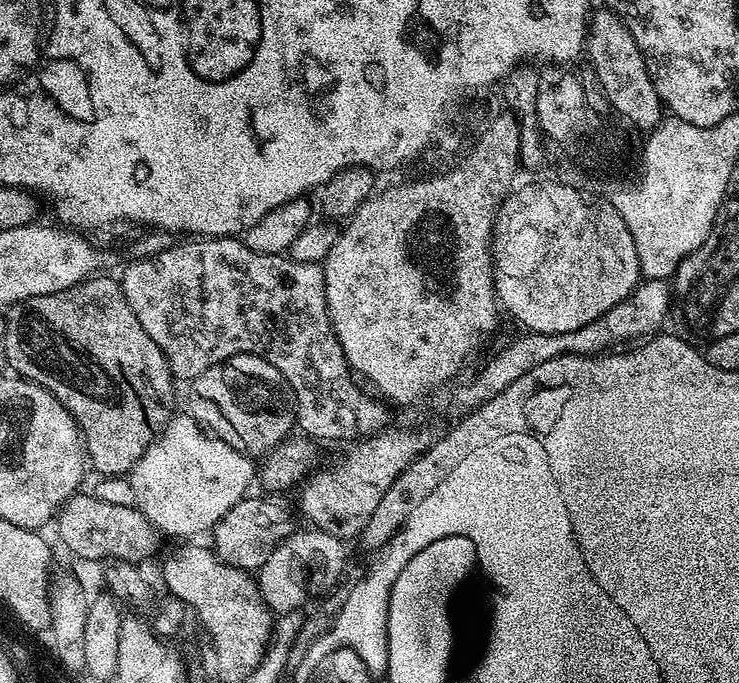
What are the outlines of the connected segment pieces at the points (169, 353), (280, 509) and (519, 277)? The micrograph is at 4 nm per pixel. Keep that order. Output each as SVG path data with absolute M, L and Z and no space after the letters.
M230 236L188 238L185 240L188 240L185 244L176 242L172 248L162 250L161 253L154 254L153 257L146 257L144 260L133 259L129 268L125 270L124 276L121 275L119 277L120 289L126 294L126 302L130 302L130 310L134 310L134 318L138 318L138 322L142 322L142 330L146 330L146 334L150 334L150 338L154 338L154 342L158 344L158 350L162 350L162 354L168 360L173 377L180 379L181 376L184 382L191 382L198 374L210 370L210 366L214 366L231 356L248 352L251 356L260 356L266 362L270 362L270 366L277 368L282 374L282 378L286 378L286 382L292 387L296 402L296 424L298 428L304 431L301 433L304 433L307 437L313 438L318 442L321 442L320 440L352 442L357 438L372 436L375 432L382 432L389 427L389 405L375 395L372 395L373 397L367 396L356 385L358 383L357 377L352 369L348 367L348 360L344 356L342 346L334 334L332 323L328 317L326 282L324 281L323 267L319 263L298 262L288 254L268 255L266 253L256 253L254 250L247 248L243 239Z
M249 494L243 500L239 500L230 510L226 510L226 514L210 529L210 547L216 553L216 557L222 562L226 562L235 568L245 570L259 570L266 562L266 558L270 557L276 545L282 543L288 535L294 531L292 525L292 512L294 516L294 504L287 500L284 494L263 494L264 496L255 496Z
M556 178L540 180L537 184L522 184L509 192L507 198L504 199L500 209L496 211L496 224L492 227L492 279L496 282L496 299L502 305L503 311L505 308L518 323L525 324L523 327L527 331L541 332L549 336L578 330L582 326L586 326L586 322L594 322L594 318L598 318L602 314L606 314L606 310L618 306L618 302L628 299L637 284L641 283L642 275L634 238L631 237L630 230L627 229L618 210L599 195L587 196L587 191L563 184Z

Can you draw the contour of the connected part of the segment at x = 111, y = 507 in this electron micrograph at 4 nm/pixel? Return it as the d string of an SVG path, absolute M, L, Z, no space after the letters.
M77 494L69 498L60 508L54 524L60 527L61 542L80 560L105 559L140 566L143 560L155 554L162 541L161 533L140 513L139 508L115 505L93 494Z

